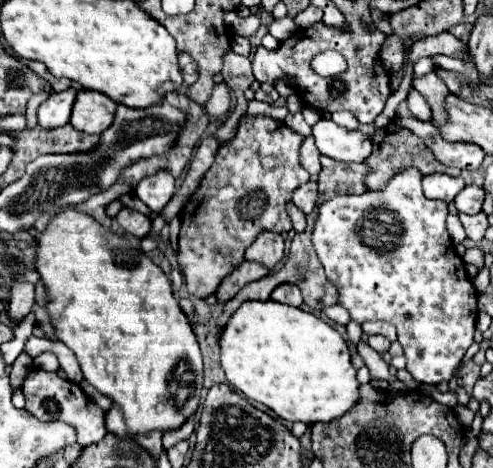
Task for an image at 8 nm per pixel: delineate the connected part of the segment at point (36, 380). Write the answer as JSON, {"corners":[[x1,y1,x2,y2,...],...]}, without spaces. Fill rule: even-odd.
{"corners":[[32,369,22,383,22,393,26,397,26,411,30,411,40,421,64,421,72,425,76,429,78,443,82,447,90,443,98,443,106,435,104,411,94,401,90,401,76,383,68,379,60,379,56,373,44,369]]}

